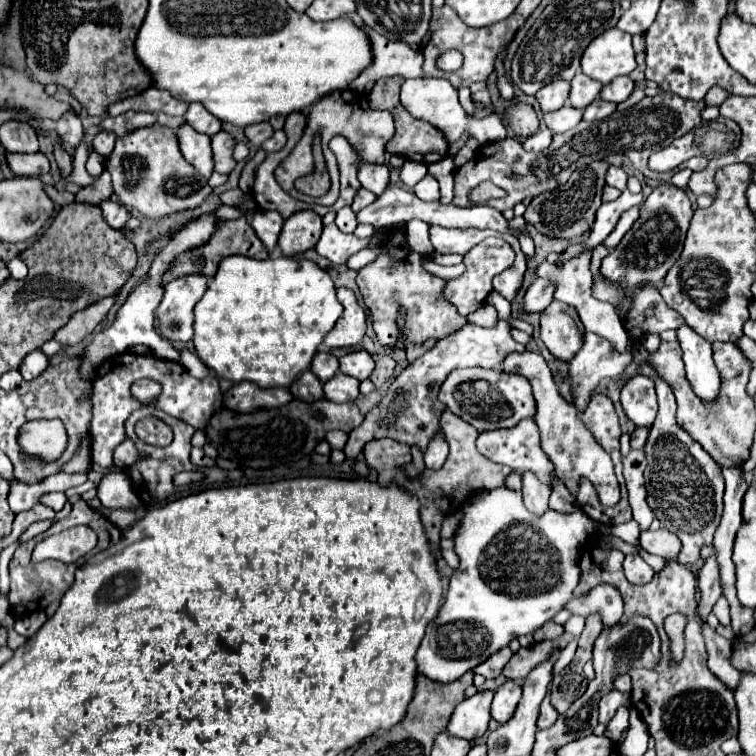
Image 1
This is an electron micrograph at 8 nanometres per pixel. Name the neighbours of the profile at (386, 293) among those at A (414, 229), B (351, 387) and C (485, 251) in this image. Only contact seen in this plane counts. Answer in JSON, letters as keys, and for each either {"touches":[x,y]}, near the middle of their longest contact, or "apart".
{"A":{"touches":[409,247]},"B":"apart","C":{"touches":[451,302]}}

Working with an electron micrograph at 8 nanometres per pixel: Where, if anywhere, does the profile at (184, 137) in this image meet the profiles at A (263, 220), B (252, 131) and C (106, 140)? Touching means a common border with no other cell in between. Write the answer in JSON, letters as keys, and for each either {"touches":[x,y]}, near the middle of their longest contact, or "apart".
{"A":"apart","B":"apart","C":"apart"}

